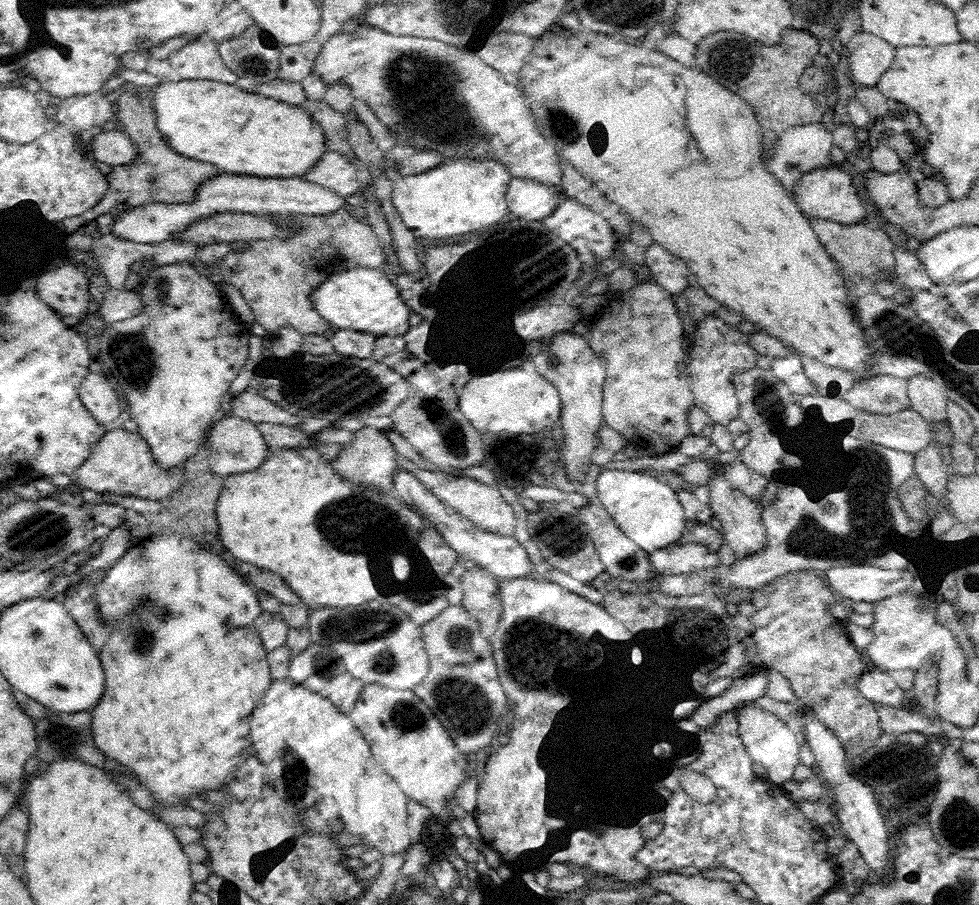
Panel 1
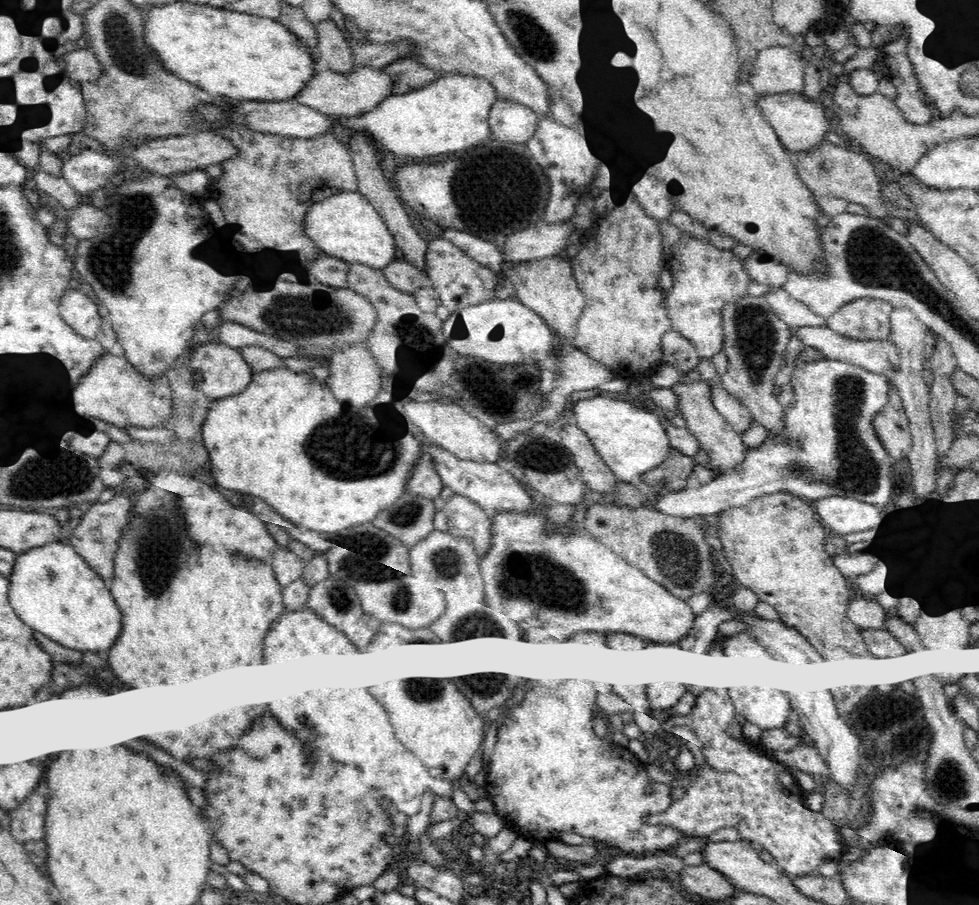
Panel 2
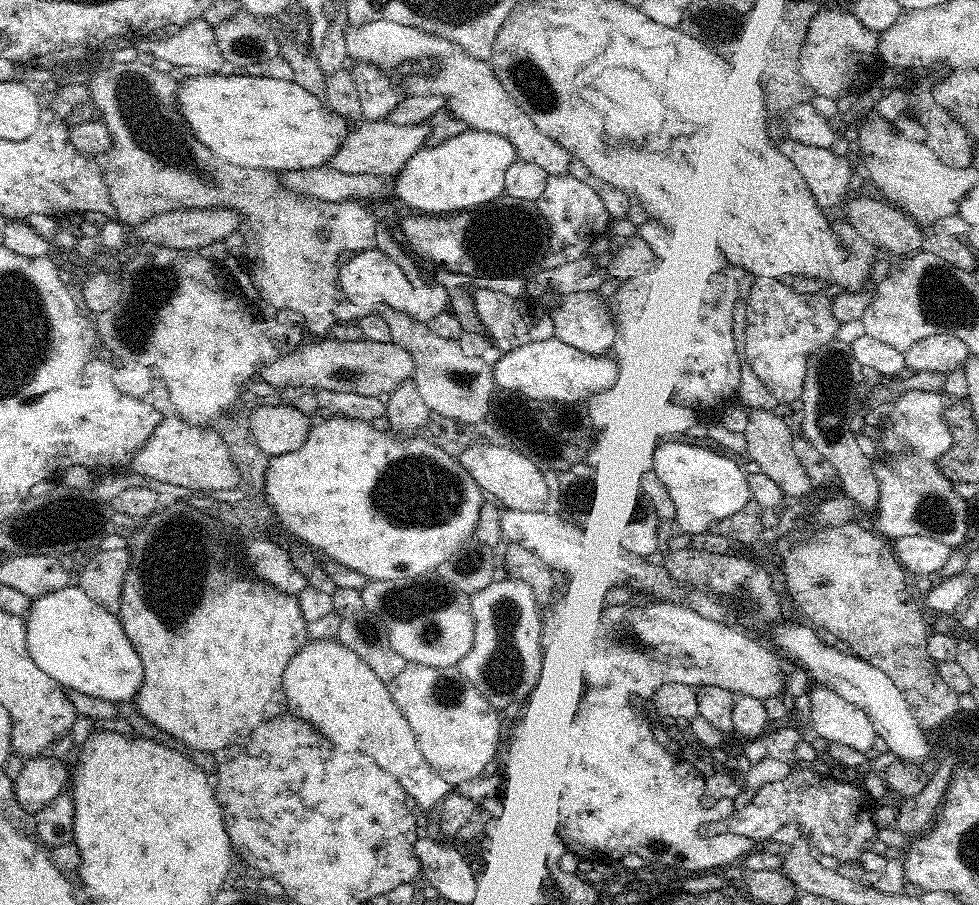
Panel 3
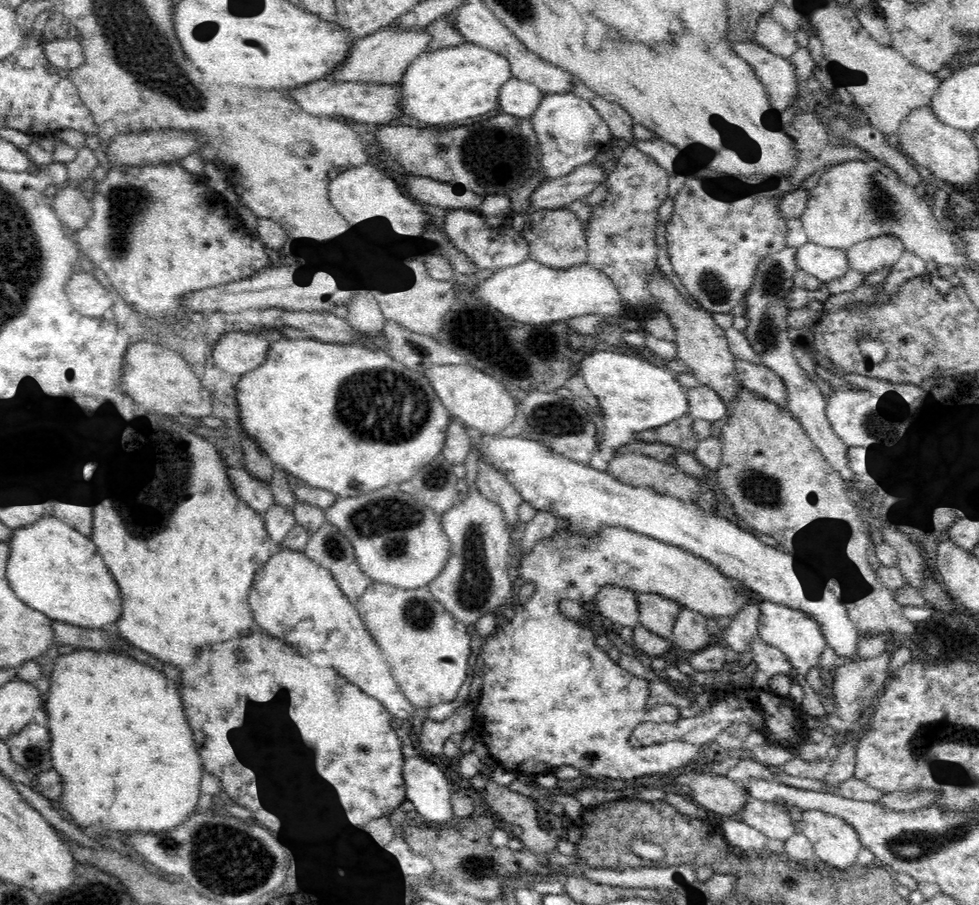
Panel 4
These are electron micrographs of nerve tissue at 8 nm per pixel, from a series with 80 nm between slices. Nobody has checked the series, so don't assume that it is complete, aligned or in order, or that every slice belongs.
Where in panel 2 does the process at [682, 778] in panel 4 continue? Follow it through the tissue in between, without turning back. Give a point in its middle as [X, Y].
[705, 882]

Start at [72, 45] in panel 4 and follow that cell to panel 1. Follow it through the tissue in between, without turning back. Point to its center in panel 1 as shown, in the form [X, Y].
[114, 148]

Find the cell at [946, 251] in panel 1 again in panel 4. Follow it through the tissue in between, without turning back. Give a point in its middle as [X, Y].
[967, 100]

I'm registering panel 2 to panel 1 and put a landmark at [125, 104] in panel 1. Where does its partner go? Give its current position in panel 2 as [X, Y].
[104, 24]

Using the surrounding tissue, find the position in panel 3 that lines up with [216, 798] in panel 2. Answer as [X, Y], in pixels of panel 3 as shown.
[237, 800]

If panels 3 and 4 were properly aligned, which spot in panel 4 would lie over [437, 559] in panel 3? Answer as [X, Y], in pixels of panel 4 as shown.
[396, 478]

